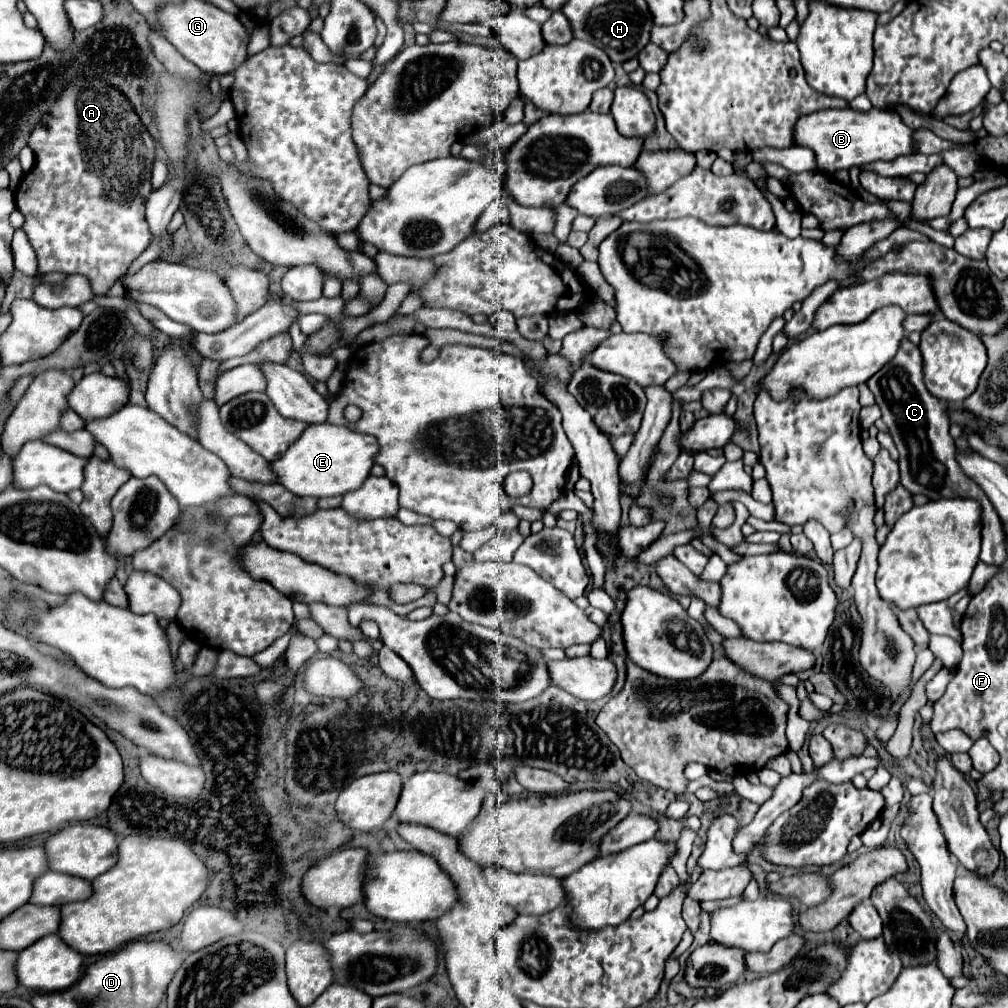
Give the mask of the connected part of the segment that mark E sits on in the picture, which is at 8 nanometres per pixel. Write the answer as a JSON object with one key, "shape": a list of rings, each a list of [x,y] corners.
{"shape":[[[322,423],[304,429],[302,437],[276,461],[270,463],[276,483],[284,485],[290,493],[300,497],[334,497],[362,487],[374,465],[378,443],[372,435],[356,433],[346,427]]]}

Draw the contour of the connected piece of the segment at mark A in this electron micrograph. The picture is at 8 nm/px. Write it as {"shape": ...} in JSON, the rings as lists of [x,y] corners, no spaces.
{"shape":[[[88,79],[88,83],[72,83],[72,87],[68,87],[68,91],[64,91],[64,95],[60,95],[60,99],[56,101],[56,107],[52,107],[52,111],[48,111],[48,115],[44,115],[44,119],[40,121],[40,127],[36,127],[36,131],[32,131],[32,139],[28,139],[28,145],[32,147],[34,155],[36,155],[36,163],[32,167],[32,171],[28,171],[14,197],[16,197],[16,207],[20,209],[20,213],[26,217],[24,221],[24,231],[30,239],[30,245],[36,251],[38,257],[38,273],[50,273],[50,271],[58,271],[58,273],[80,273],[86,275],[94,287],[94,291],[98,295],[104,295],[110,285],[114,285],[116,279],[120,279],[120,275],[124,275],[130,267],[130,263],[150,245],[152,241],[152,233],[150,227],[146,223],[144,217],[144,205],[146,205],[146,197],[150,195],[152,187],[150,187],[150,175],[152,175],[152,163],[154,163],[154,139],[150,137],[150,133],[144,129],[144,125],[140,123],[140,117],[136,115],[134,107],[114,89],[110,87],[106,81],[100,79]]]}

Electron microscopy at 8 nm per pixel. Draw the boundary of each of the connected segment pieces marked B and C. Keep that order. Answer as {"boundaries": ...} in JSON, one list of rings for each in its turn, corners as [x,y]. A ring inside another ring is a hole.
{"boundaries":[[[[872,107],[862,113],[856,109],[824,109],[806,115],[796,123],[796,145],[806,145],[816,153],[818,169],[824,173],[834,173],[838,169],[850,169],[854,165],[864,165],[872,161],[892,161],[900,155],[916,153],[914,129],[904,125],[898,113]]],[[[908,337],[902,339],[898,353],[878,371],[868,383],[870,391],[876,397],[876,403],[882,411],[882,419],[888,431],[894,437],[894,443],[900,451],[900,483],[910,493],[924,493],[930,499],[940,497],[960,497],[974,499],[982,507],[982,551],[980,559],[990,565],[1002,565],[1006,561],[1006,543],[1004,543],[1004,527],[994,511],[992,503],[984,495],[984,491],[962,471],[956,461],[956,445],[950,435],[950,417],[948,403],[944,399],[932,397],[922,381],[922,359],[920,349],[910,343]]]]}

